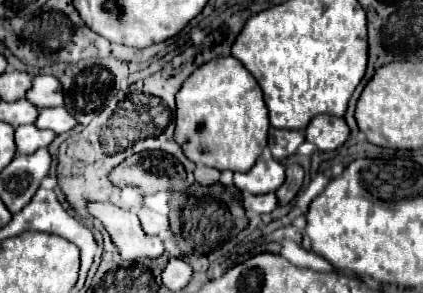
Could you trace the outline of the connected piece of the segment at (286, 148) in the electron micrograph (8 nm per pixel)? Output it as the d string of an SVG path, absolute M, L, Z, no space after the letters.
M273 128L269 134L269 150L275 156L275 160L289 158L295 154L299 144L305 142L305 136L301 130L277 130Z

